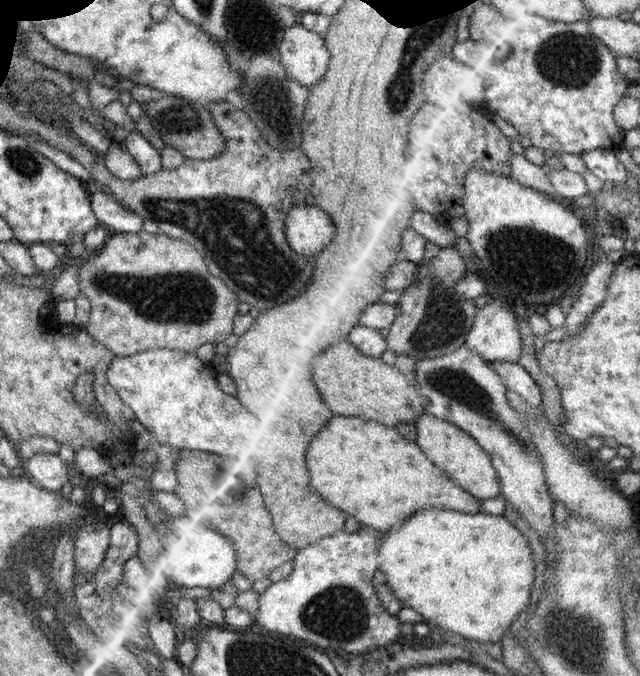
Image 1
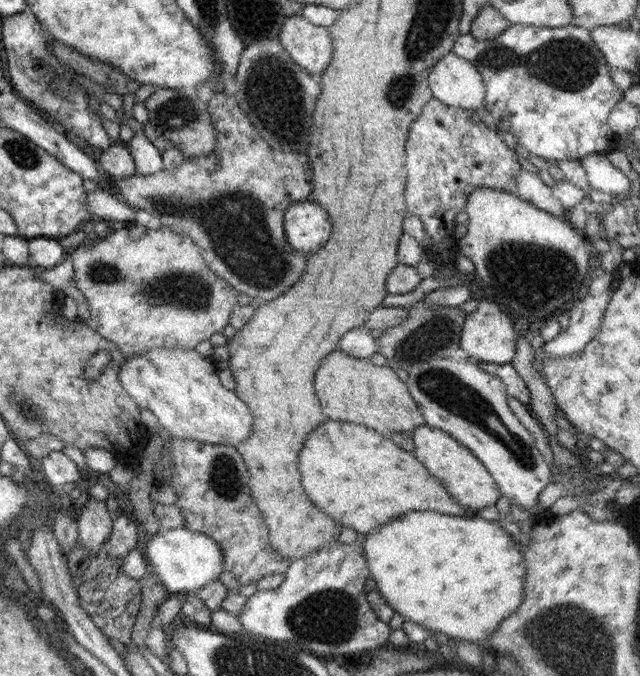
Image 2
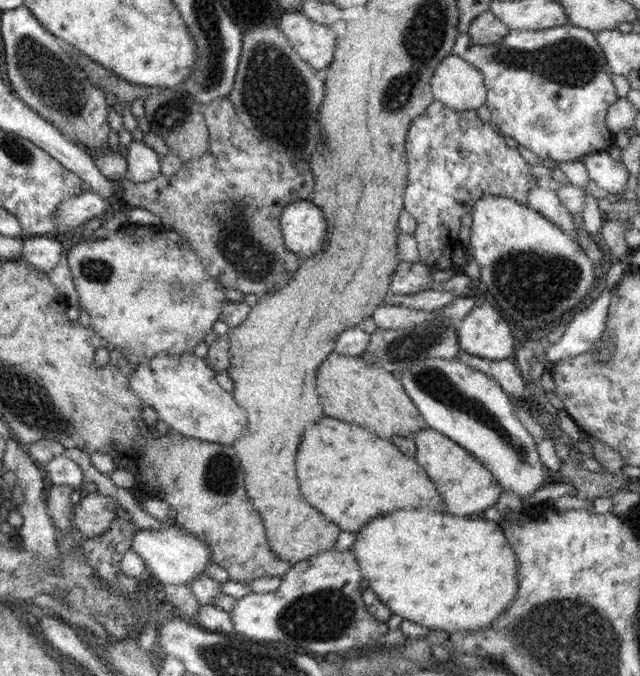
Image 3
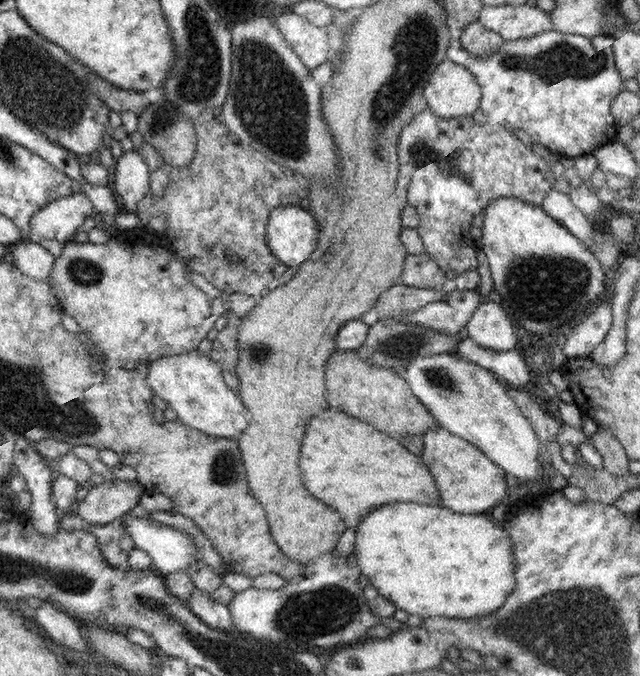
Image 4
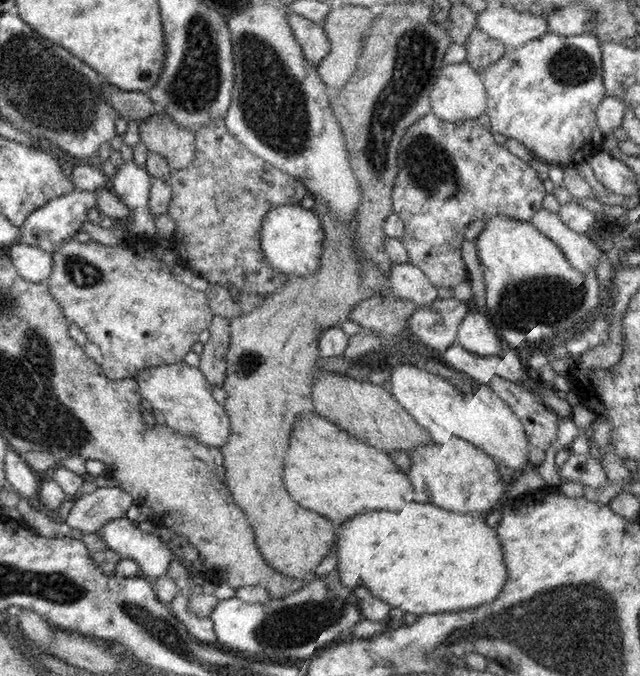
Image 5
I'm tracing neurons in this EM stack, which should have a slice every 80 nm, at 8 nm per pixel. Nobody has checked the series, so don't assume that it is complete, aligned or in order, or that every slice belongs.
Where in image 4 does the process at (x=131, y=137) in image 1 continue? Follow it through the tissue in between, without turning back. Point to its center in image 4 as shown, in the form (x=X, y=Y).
(x=133, y=177)

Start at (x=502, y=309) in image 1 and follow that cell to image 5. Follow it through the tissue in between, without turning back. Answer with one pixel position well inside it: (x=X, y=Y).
(x=478, y=334)

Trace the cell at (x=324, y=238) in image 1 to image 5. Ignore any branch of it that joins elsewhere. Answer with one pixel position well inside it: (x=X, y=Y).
(x=292, y=237)

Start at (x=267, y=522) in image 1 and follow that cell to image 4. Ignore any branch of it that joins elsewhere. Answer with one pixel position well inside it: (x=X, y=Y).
(x=39, y=386)

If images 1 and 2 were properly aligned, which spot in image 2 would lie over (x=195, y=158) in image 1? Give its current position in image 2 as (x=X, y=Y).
(x=199, y=152)

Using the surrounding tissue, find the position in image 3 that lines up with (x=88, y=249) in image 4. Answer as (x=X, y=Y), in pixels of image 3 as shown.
(x=95, y=244)

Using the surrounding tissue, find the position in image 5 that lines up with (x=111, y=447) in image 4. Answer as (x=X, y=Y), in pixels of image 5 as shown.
(x=100, y=458)

